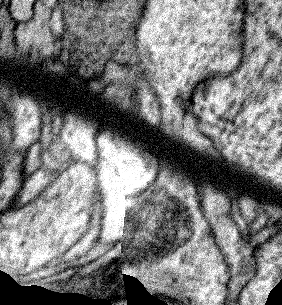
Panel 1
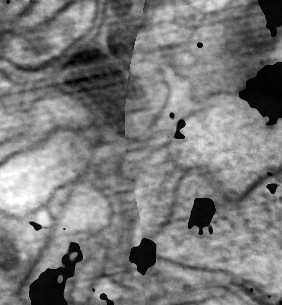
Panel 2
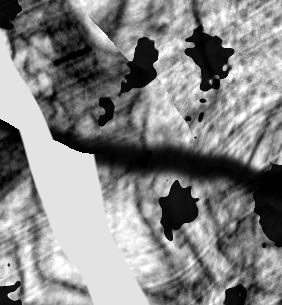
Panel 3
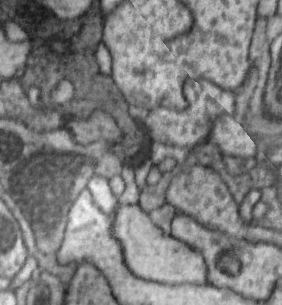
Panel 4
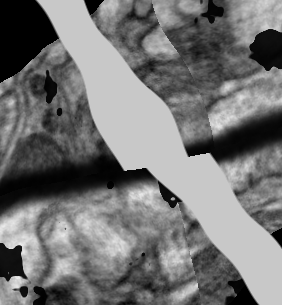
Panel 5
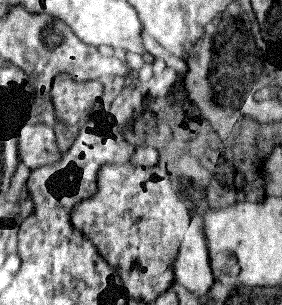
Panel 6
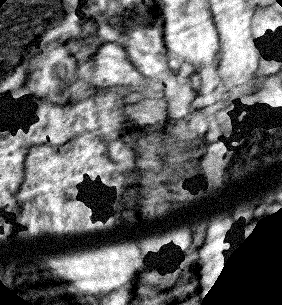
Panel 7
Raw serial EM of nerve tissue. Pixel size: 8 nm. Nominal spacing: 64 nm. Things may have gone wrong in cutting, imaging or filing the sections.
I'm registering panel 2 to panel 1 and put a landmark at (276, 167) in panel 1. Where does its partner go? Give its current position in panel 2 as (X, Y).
(175, 273)

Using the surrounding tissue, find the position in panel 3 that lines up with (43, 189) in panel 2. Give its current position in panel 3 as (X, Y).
(133, 225)

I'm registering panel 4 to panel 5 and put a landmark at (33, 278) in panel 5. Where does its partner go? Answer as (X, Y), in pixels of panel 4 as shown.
(202, 262)

